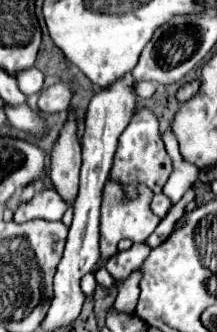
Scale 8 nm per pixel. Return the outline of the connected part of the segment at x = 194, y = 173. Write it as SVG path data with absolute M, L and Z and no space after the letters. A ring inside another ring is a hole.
M170 129L164 135L164 145L166 145L168 155L172 157L172 167L174 169L172 169L172 175L170 175L168 183L164 185L162 193L172 201L172 205L176 205L184 197L186 191L194 189L194 185L198 181L198 171L200 169L182 159L182 155L178 151L178 143L176 143L176 139L174 139Z

